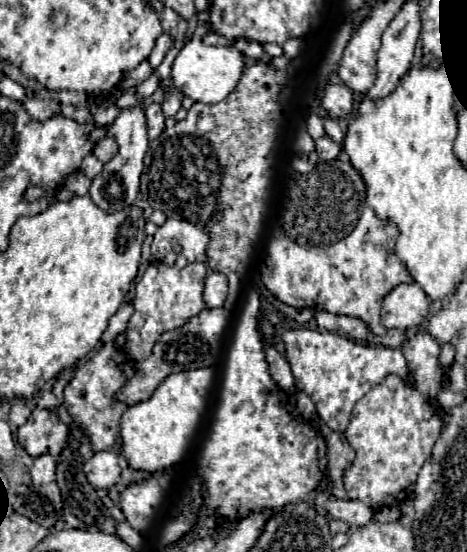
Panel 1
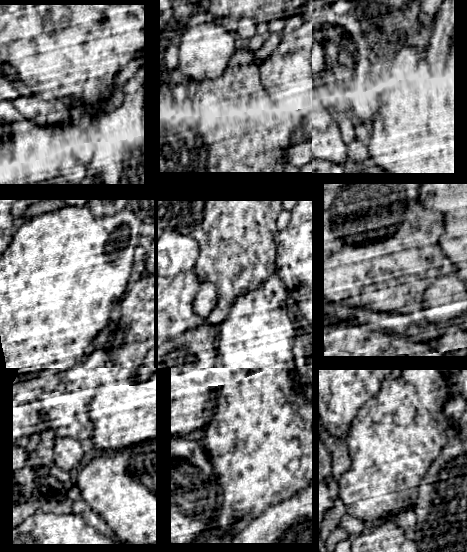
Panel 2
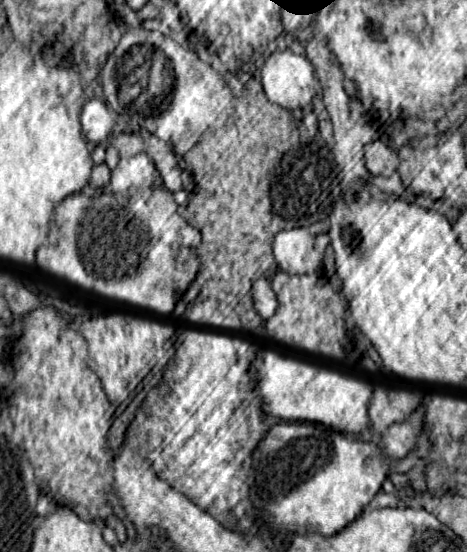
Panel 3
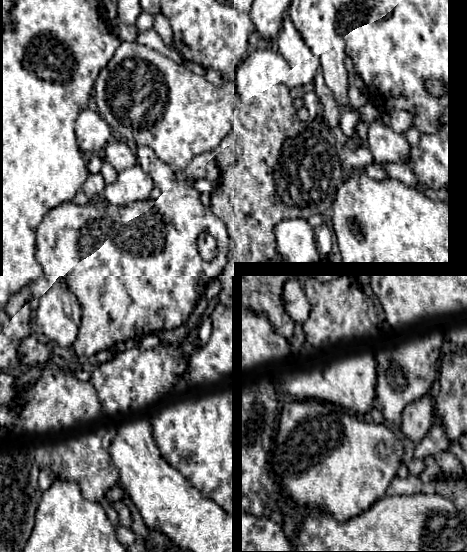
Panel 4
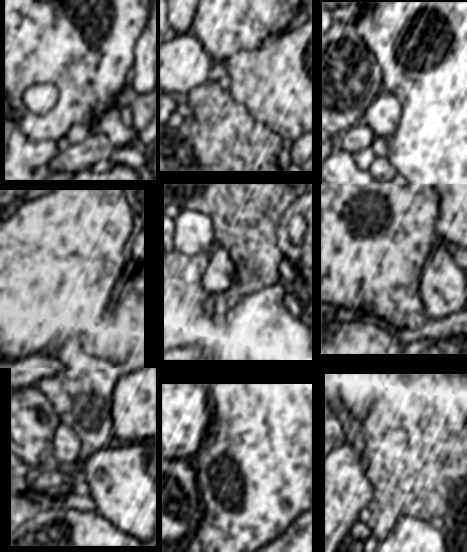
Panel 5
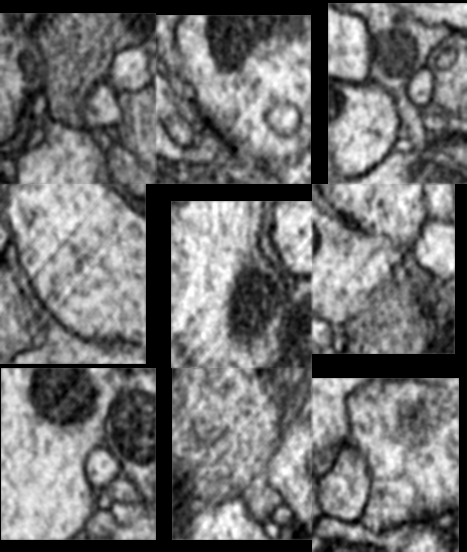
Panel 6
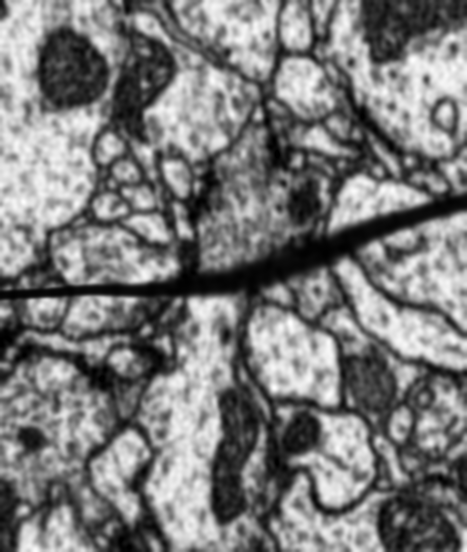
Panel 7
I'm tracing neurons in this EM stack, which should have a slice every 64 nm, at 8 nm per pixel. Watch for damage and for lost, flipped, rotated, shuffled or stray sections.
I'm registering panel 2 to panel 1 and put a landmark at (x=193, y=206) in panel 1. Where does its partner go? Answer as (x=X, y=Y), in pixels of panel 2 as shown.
(x=184, y=217)

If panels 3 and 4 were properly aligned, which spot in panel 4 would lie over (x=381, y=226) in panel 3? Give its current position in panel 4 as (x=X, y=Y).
(x=386, y=216)

